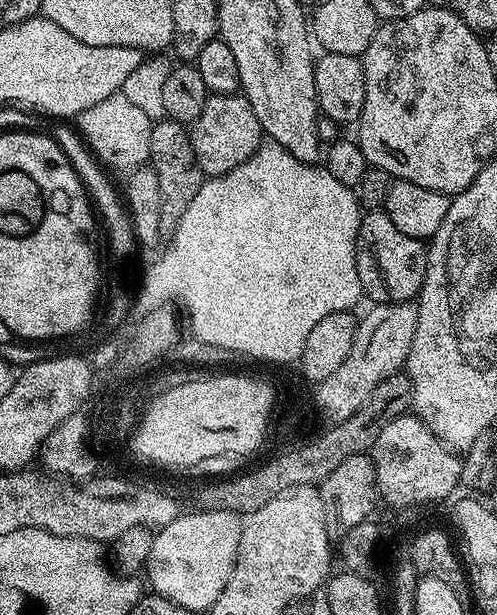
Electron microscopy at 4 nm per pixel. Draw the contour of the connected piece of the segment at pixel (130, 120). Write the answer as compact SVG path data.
M120 91L99 101L90 109L81 111L77 117L78 132L88 148L113 169L127 173L136 167L144 166L149 159L150 129L153 121L143 109L135 105L130 94Z

